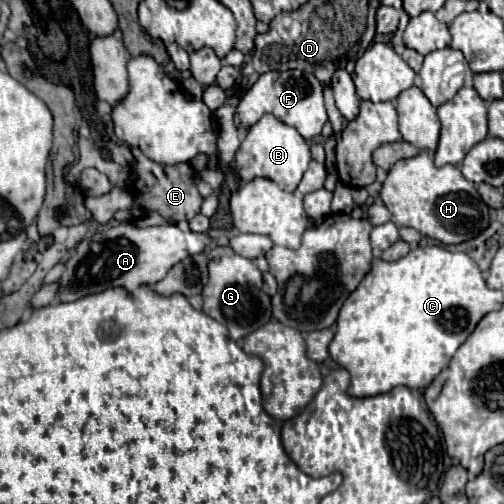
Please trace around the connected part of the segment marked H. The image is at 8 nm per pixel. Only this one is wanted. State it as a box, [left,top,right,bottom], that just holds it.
[380,153,488,245]

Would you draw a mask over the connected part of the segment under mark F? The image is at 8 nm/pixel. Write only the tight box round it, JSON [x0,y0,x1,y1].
[234,71,328,141]

